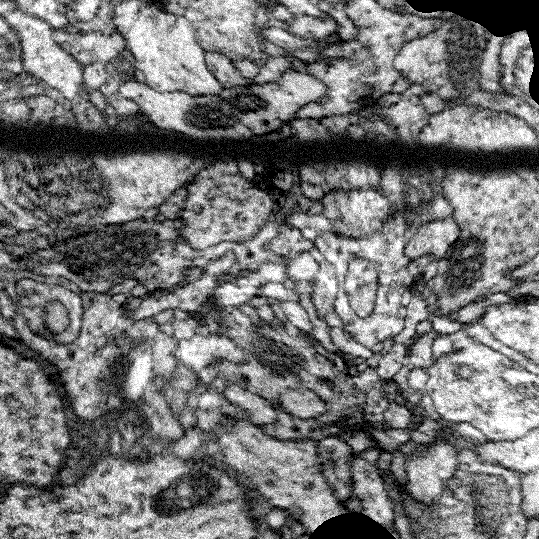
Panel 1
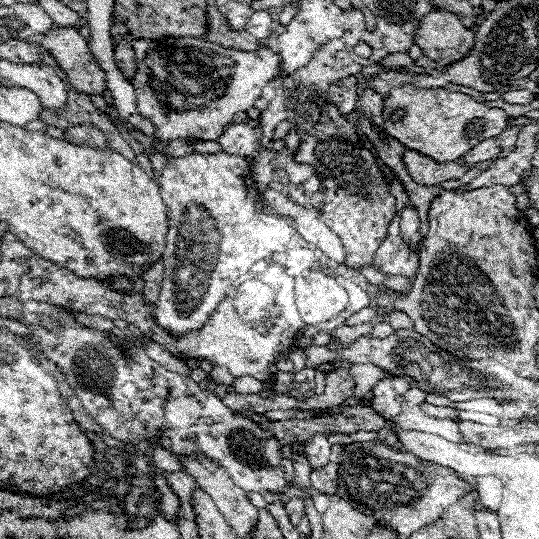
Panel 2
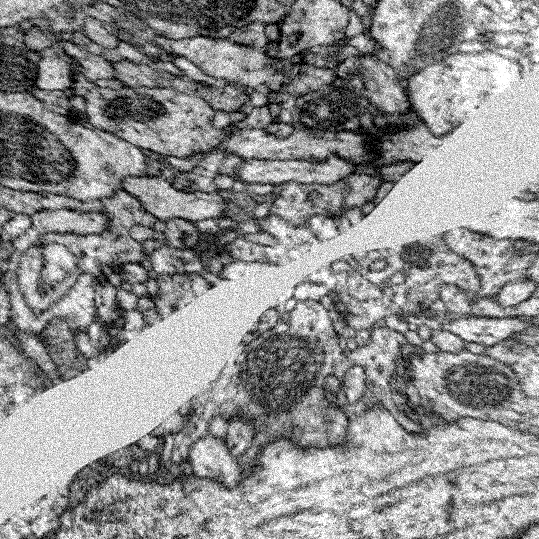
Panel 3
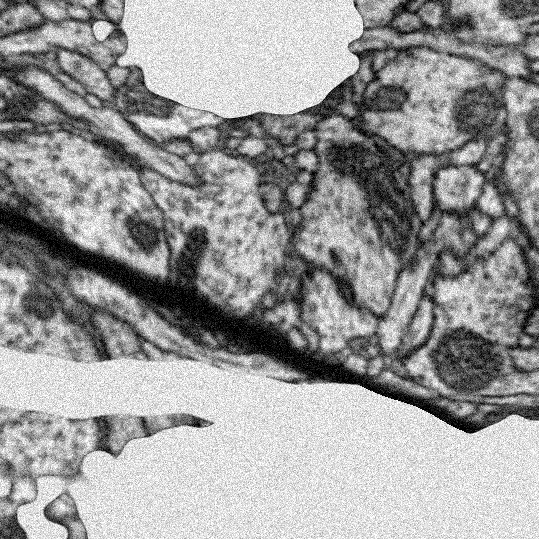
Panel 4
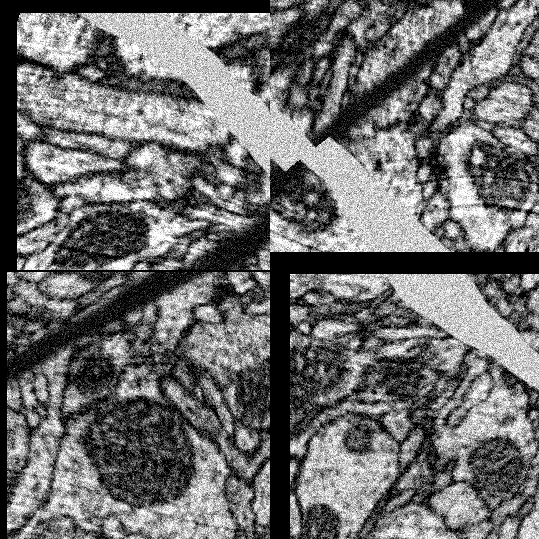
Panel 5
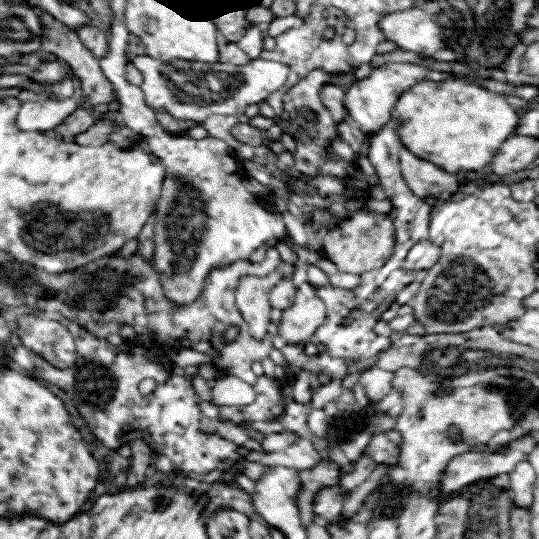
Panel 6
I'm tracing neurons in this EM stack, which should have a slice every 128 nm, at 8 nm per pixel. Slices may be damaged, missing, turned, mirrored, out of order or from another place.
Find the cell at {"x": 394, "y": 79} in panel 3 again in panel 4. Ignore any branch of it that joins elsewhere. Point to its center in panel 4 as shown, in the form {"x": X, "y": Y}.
{"x": 450, "y": 188}

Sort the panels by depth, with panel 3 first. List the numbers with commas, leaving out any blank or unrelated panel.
3, 1, 6, 2, 5, 4

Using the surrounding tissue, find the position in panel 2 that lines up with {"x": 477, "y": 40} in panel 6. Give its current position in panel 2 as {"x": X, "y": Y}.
{"x": 486, "y": 59}

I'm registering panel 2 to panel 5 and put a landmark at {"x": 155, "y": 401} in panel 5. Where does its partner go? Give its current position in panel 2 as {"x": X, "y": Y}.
{"x": 425, "y": 308}

